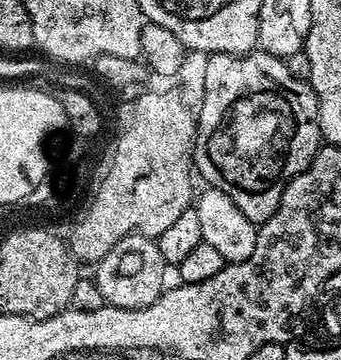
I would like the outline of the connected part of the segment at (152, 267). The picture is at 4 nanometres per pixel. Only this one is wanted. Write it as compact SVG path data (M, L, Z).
M134 234L119 241L110 253L98 260L96 267L93 278L99 285L106 304L127 309L145 308L153 304L165 290L165 275L169 270L156 240Z

